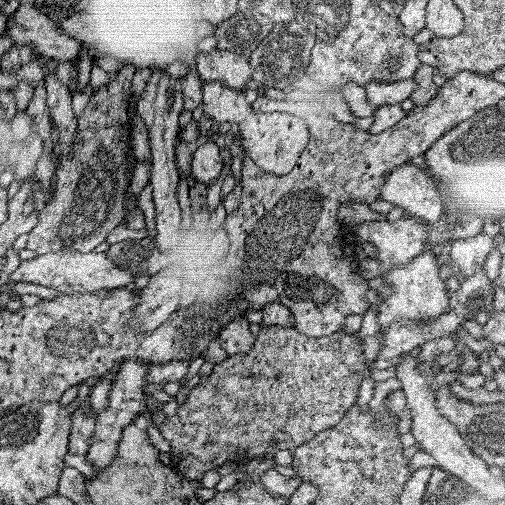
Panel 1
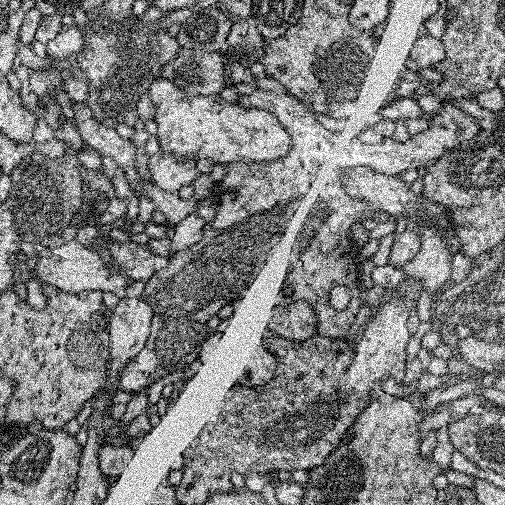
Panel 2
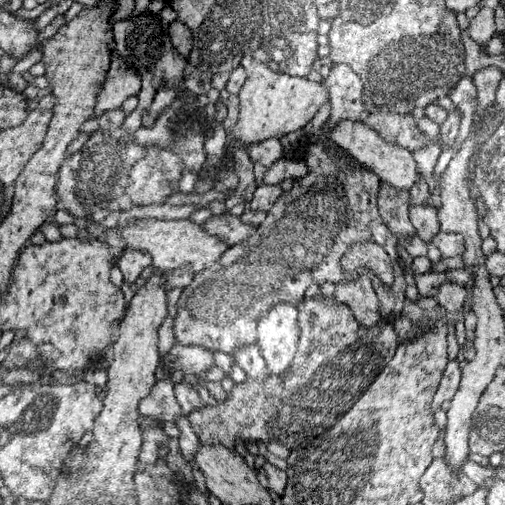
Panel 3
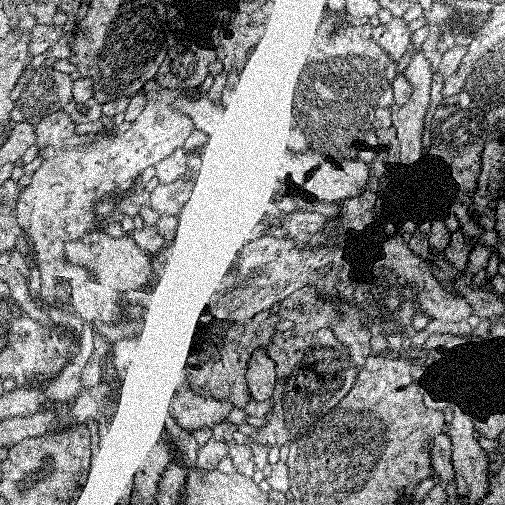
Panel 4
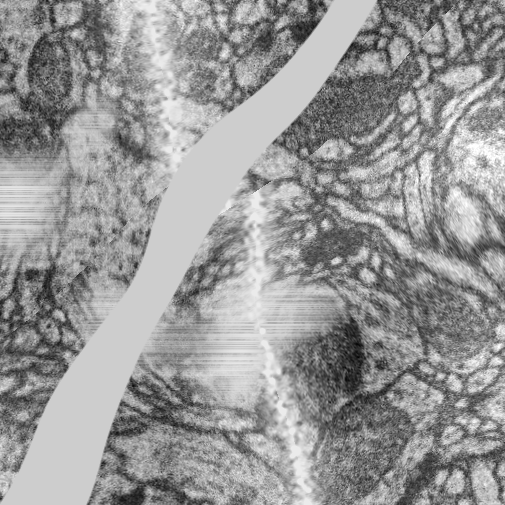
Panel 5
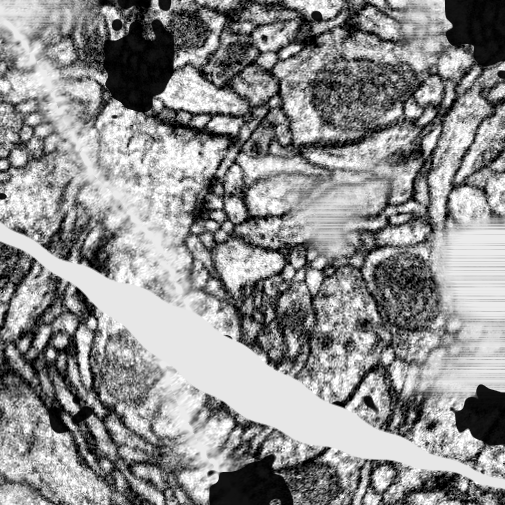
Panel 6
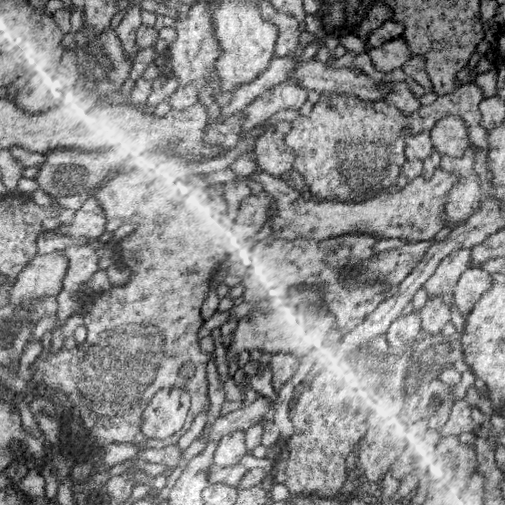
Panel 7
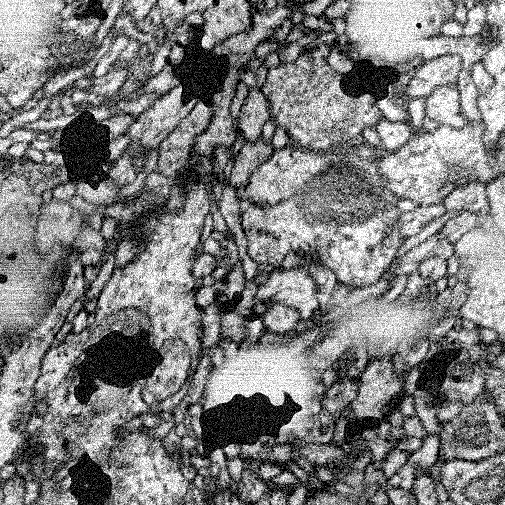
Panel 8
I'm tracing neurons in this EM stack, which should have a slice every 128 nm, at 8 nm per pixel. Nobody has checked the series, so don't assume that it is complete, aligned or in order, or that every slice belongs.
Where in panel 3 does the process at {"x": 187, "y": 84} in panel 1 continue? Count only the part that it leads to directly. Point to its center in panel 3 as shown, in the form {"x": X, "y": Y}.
{"x": 238, "y": 77}

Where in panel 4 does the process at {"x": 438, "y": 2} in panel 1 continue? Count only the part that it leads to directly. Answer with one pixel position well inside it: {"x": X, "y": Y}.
{"x": 396, "y": 38}

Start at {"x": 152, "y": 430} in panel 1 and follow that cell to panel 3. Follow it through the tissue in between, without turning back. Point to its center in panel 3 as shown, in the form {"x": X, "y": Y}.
{"x": 163, "y": 405}

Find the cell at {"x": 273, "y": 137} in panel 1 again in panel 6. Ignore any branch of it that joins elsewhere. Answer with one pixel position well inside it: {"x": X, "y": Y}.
{"x": 159, "y": 172}

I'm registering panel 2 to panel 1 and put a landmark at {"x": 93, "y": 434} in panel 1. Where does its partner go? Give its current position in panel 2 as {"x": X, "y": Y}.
{"x": 98, "y": 450}

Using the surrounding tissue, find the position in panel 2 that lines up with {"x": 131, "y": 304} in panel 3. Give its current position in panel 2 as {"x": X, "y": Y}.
{"x": 104, "y": 347}

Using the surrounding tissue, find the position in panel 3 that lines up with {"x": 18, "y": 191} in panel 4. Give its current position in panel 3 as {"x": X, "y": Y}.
{"x": 114, "y": 164}

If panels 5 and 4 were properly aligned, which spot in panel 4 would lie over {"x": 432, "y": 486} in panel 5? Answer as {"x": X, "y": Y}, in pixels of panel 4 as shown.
{"x": 418, "y": 500}

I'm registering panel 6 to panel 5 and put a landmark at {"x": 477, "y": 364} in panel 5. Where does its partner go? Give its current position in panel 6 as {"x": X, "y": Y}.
{"x": 435, "y": 337}

